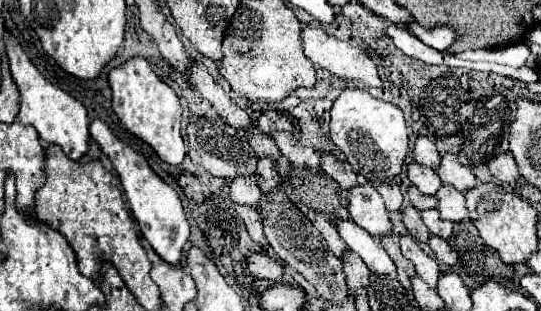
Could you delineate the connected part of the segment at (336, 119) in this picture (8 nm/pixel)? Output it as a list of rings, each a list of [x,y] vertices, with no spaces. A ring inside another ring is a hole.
[[[349,87],[339,93],[331,107],[331,139],[345,153],[353,171],[369,179],[373,185],[381,181],[393,181],[405,163],[409,151],[409,137],[403,111],[387,101],[371,97],[367,91]]]

